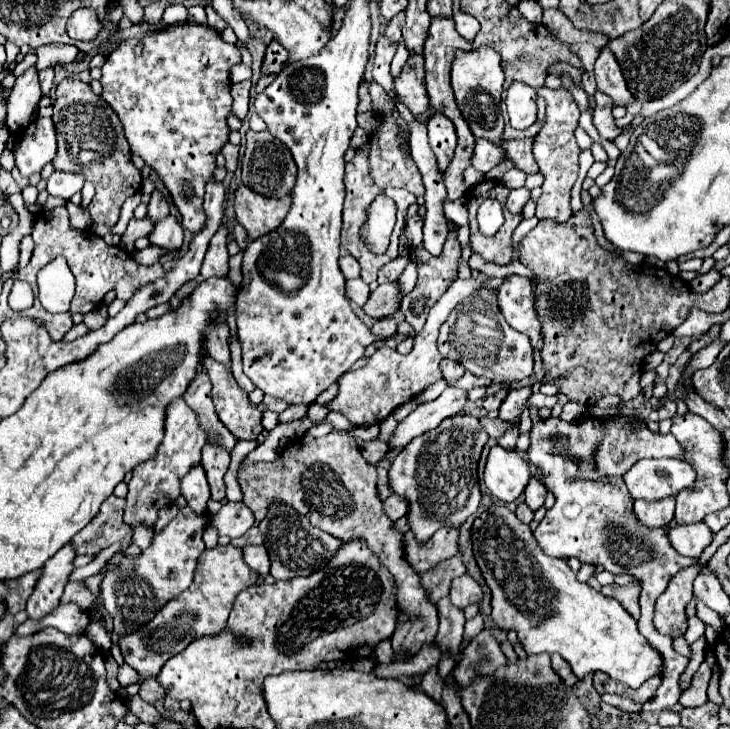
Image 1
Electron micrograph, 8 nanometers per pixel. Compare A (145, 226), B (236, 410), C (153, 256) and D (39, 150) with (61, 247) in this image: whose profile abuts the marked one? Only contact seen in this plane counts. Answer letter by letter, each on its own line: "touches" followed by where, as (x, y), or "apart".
A: touches (125, 250)
B: apart
C: touches (141, 263)
D: apart

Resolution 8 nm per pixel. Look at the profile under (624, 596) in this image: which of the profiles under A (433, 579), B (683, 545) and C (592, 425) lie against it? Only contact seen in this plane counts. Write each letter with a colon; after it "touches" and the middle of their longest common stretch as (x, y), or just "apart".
A: apart
B: apart
C: touches (640, 600)

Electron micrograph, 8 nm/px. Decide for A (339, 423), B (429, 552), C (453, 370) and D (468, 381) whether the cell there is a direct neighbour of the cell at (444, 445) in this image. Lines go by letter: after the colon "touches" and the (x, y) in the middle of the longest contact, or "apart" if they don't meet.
A: apart
B: touches (432, 536)
C: apart
D: apart

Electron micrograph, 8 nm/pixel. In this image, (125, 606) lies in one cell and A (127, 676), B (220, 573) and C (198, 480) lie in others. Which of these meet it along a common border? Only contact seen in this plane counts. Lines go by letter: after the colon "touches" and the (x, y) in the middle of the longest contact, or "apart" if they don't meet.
A: apart
B: touches (170, 600)
C: touches (194, 511)

